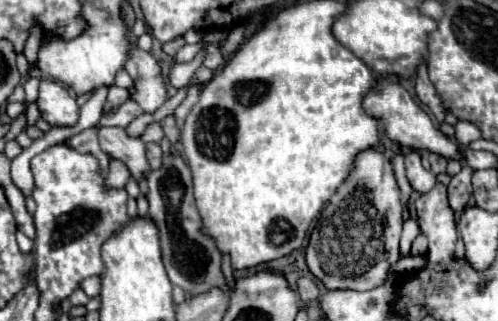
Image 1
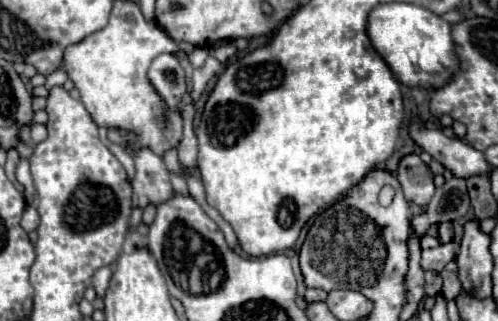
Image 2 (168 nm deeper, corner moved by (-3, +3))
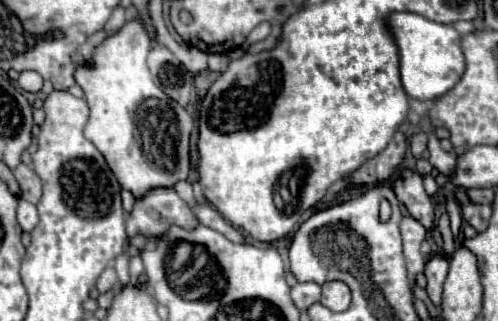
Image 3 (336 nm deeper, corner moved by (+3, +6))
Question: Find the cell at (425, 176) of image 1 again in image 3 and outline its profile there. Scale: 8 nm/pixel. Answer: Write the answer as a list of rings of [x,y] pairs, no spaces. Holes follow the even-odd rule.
[[[407,169],[401,171],[393,185],[393,191],[413,219],[417,219],[427,231],[435,229],[435,207],[423,189],[423,177],[419,173]]]

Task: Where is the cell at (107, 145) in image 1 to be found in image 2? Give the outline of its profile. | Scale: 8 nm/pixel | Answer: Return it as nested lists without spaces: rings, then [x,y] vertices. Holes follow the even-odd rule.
[[[147,146],[137,150],[135,178],[131,184],[133,184],[133,206],[141,208],[145,208],[149,202],[161,204],[173,192],[163,158]]]

